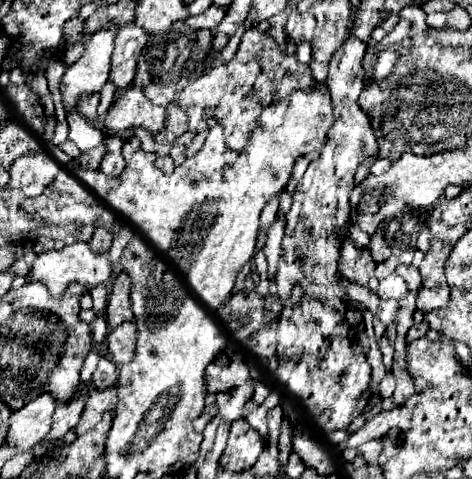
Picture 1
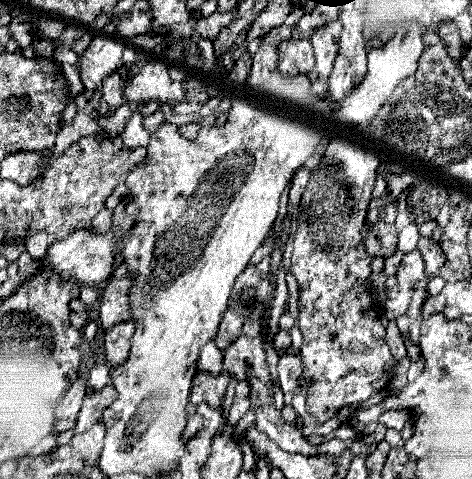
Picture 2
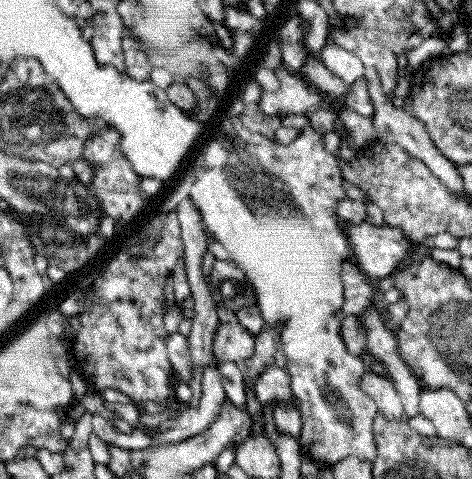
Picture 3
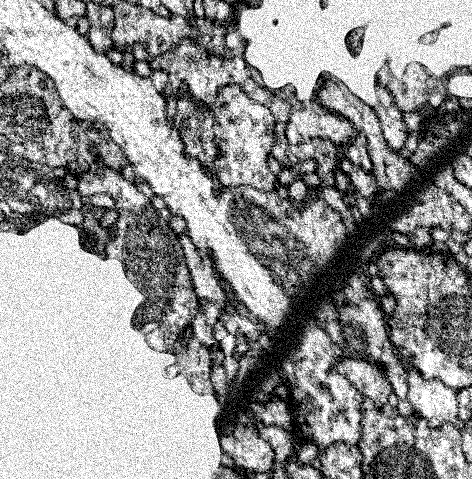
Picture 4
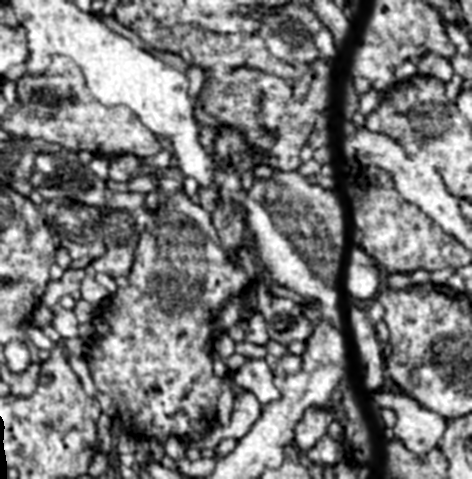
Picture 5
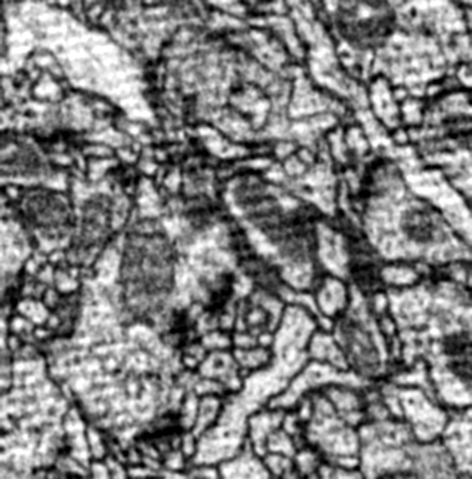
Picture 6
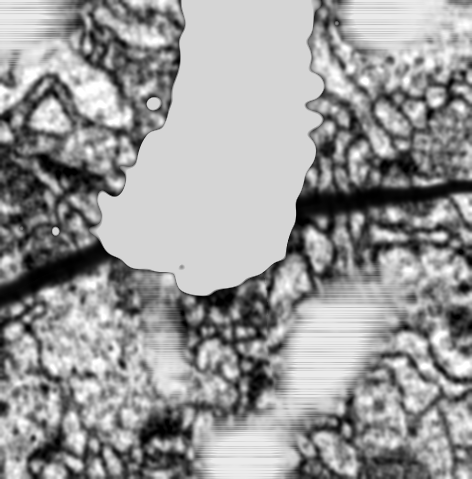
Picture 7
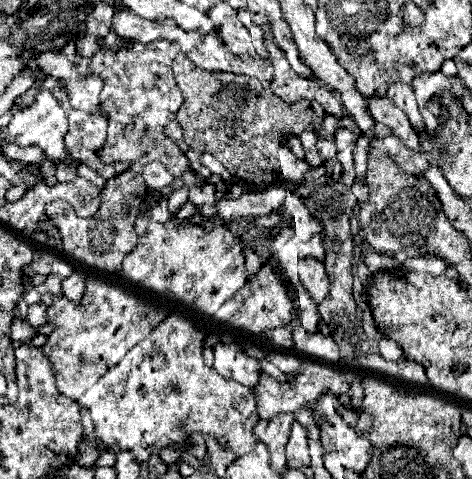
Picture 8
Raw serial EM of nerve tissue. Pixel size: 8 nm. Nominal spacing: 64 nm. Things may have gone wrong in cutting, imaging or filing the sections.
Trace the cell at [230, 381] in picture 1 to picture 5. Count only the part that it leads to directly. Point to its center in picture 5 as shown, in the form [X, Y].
[316, 423]

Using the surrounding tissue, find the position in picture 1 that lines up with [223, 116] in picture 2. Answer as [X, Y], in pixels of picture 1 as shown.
[201, 152]

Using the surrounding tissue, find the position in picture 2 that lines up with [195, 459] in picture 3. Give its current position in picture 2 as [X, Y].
[282, 471]

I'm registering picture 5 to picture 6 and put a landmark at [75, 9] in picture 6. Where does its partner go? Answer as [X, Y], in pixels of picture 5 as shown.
[97, 16]

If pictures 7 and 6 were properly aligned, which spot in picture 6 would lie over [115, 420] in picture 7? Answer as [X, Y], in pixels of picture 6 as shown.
[119, 428]

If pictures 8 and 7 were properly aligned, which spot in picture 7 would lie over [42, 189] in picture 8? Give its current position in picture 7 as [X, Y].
[50, 191]

